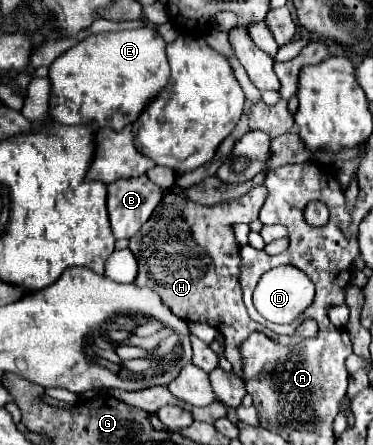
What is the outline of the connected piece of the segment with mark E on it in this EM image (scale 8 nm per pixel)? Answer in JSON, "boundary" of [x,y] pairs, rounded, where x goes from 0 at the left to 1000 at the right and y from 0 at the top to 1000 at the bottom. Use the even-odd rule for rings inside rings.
{"boundary":[[[359,65],[316,74],[279,70],[204,97],[134,146],[134,263],[172,281],[214,281],[252,272],[263,285],[300,285],[311,294],[359,276],[391,240],[391,231],[413,222],[413,213],[424,213],[456,178],[456,146],[440,106],[445,92],[413,65]]]}

